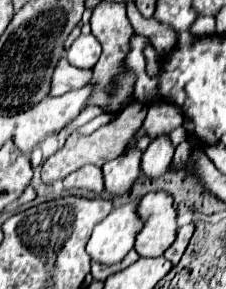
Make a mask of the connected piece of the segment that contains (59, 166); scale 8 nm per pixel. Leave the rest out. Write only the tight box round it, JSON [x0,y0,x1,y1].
[41,104,147,184]

